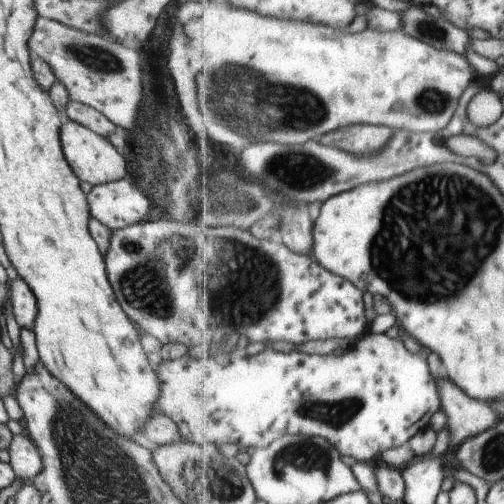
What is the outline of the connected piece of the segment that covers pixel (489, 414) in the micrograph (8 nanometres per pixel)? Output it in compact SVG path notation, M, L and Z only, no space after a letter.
M444 370L436 382L442 394L443 411L450 422L452 445L462 444L468 438L484 434L502 419L490 404L470 396Z

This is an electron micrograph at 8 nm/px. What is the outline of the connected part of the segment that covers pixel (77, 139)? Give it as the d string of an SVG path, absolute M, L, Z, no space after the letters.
M68 120L62 124L60 128L60 144L68 166L72 168L74 174L80 180L86 180L86 182L93 185L100 185L120 180L126 176L126 160L124 156L116 150L107 137L96 134L90 128L78 124L78 122Z

